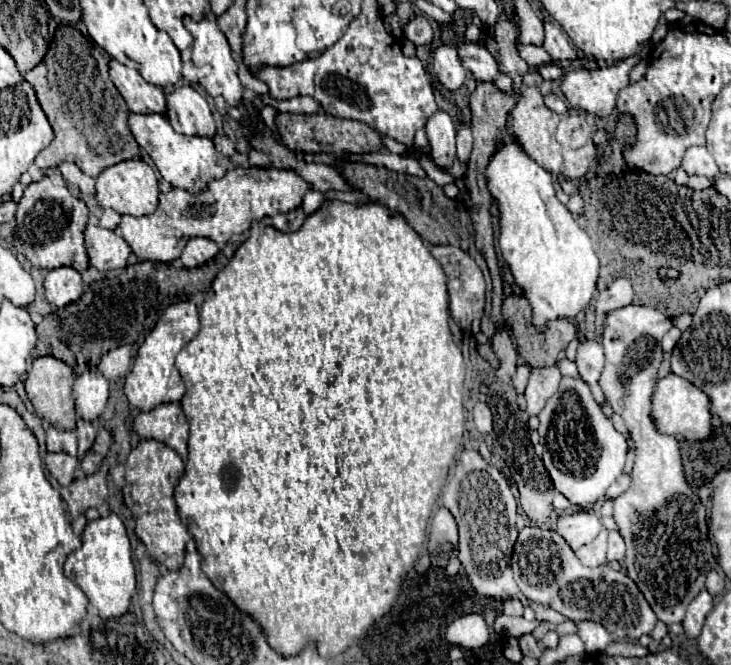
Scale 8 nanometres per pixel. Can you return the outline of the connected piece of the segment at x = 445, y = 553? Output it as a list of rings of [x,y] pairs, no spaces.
[[[443,506],[437,508],[433,516],[427,550],[431,556],[431,564],[439,568],[445,568],[449,558],[457,554],[457,524],[453,514]]]

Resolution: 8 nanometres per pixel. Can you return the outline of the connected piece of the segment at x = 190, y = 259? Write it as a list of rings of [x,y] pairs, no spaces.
[[[191,238],[181,254],[181,262],[185,268],[197,268],[211,260],[219,252],[217,244],[209,238]]]

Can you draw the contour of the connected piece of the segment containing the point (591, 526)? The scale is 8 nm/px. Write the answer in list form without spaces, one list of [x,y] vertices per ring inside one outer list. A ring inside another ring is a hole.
[[[581,510],[573,514],[563,514],[557,518],[557,532],[565,538],[565,542],[577,550],[583,544],[591,542],[601,532],[601,520],[595,512]]]

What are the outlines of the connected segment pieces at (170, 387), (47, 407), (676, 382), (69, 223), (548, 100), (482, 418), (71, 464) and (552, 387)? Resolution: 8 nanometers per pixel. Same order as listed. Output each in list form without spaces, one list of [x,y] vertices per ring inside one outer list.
[[[177,302],[171,304],[159,318],[157,326],[151,330],[151,334],[145,338],[143,346],[139,348],[135,356],[135,364],[131,374],[125,380],[125,396],[129,404],[137,406],[141,412],[153,410],[157,404],[167,402],[179,402],[185,394],[185,384],[175,368],[175,356],[177,352],[191,342],[199,332],[199,310],[191,302]]]
[[[53,356],[35,358],[29,370],[29,376],[25,380],[25,390],[27,390],[31,404],[35,406],[35,414],[39,418],[49,420],[59,430],[75,430],[77,418],[75,418],[75,406],[73,406],[73,396],[71,396],[73,382],[75,382],[73,368]]]
[[[667,374],[657,382],[655,394],[653,394],[653,420],[659,428],[661,434],[671,434],[688,441],[707,440],[713,432],[711,428],[711,400],[709,396],[693,386],[689,380],[677,376],[677,374]]]
[[[47,176],[33,182],[23,192],[17,210],[15,248],[35,266],[53,270],[59,266],[71,266],[79,272],[89,268],[89,258],[83,242],[89,210],[83,200],[71,196],[67,186],[55,186]]]
[[[547,94],[545,96],[545,106],[551,108],[553,112],[557,112],[557,114],[567,112],[567,104],[565,104],[565,100],[559,94]]]
[[[477,402],[475,408],[473,408],[473,420],[475,420],[475,426],[481,434],[489,434],[493,430],[493,416],[491,416],[491,410],[485,402]]]
[[[49,452],[45,456],[45,464],[49,468],[49,472],[57,478],[57,482],[61,486],[69,486],[75,478],[75,466],[77,466],[77,458],[69,456],[67,452]]]
[[[551,366],[551,368],[533,368],[531,378],[525,390],[525,400],[527,400],[527,414],[539,414],[545,402],[557,392],[561,382],[561,372]]]

